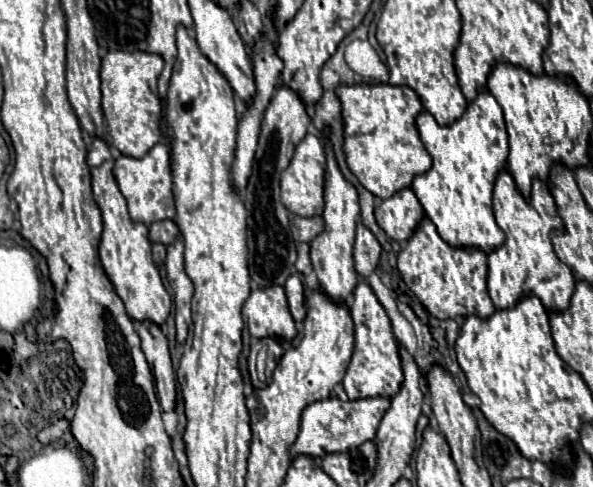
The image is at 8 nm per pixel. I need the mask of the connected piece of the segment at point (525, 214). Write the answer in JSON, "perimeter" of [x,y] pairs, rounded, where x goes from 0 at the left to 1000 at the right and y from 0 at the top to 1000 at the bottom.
{"perimeter":[[[843,351],[833,380],[833,446],[853,483],[850,499],[823,520],[823,602],[836,634],[857,634],[894,602],[911,610],[921,634],[954,634],[971,577],[965,552],[941,532],[927,495],[927,474],[948,470],[948,454],[921,376],[901,368],[894,405],[884,405],[860,351]]]}

